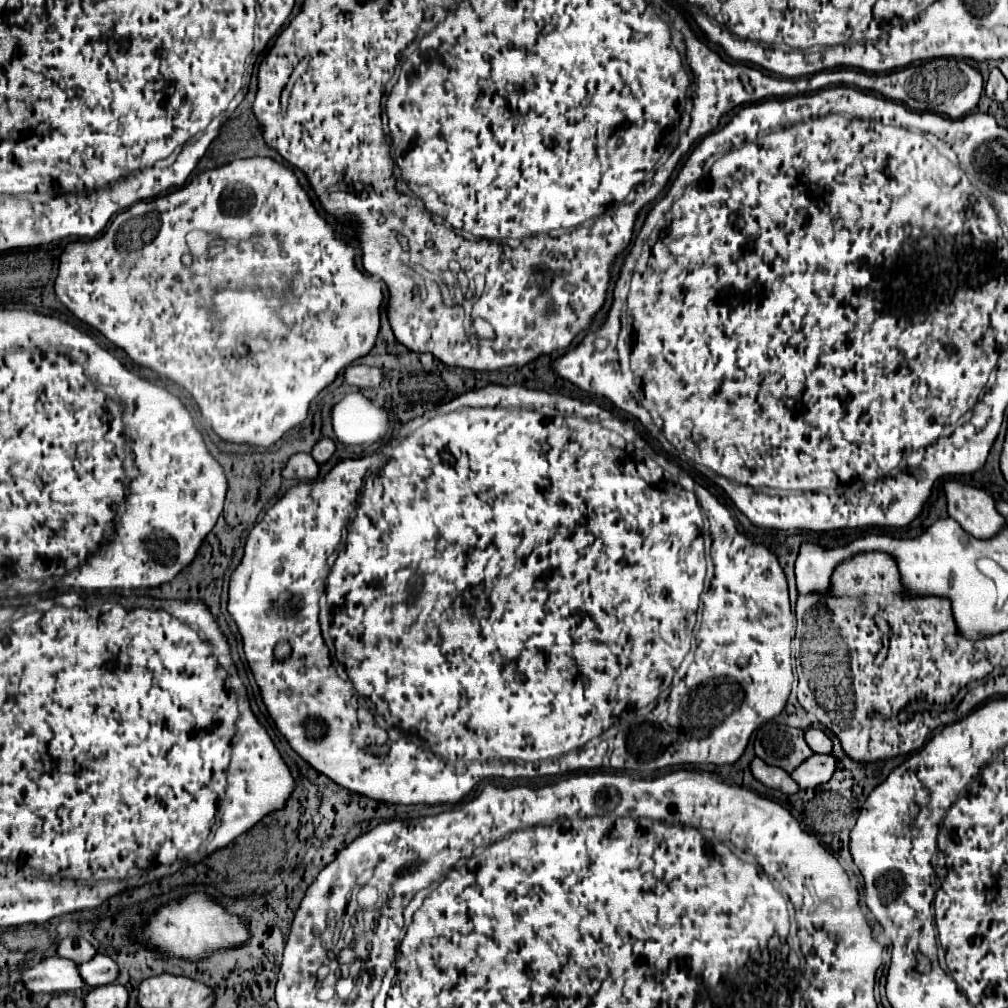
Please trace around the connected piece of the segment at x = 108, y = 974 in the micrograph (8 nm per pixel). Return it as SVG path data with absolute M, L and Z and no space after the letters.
M97 954L93 960L79 966L79 972L87 986L105 986L109 982L115 982L119 976L117 962L107 954Z

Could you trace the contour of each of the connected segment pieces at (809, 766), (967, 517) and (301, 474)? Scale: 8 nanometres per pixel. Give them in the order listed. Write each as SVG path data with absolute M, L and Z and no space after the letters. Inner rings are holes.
M813 754L799 768L795 768L791 776L801 788L815 788L819 784L829 782L835 770L837 760L833 754Z
M956 479L946 481L943 490L947 494L949 516L971 536L989 540L1007 528L1005 518L1001 518L995 500L987 492Z
M293 454L283 468L283 478L295 480L315 480L319 476L319 464L311 454Z

